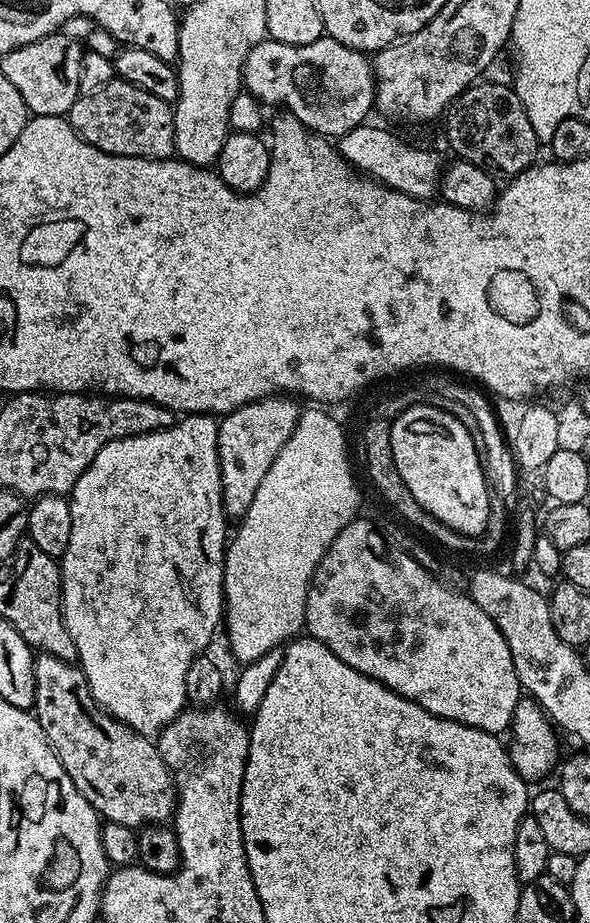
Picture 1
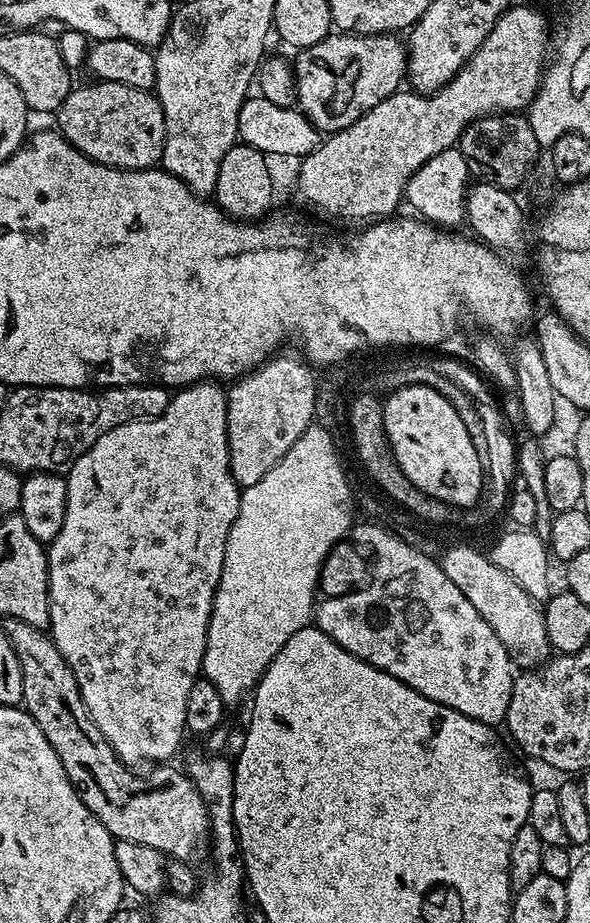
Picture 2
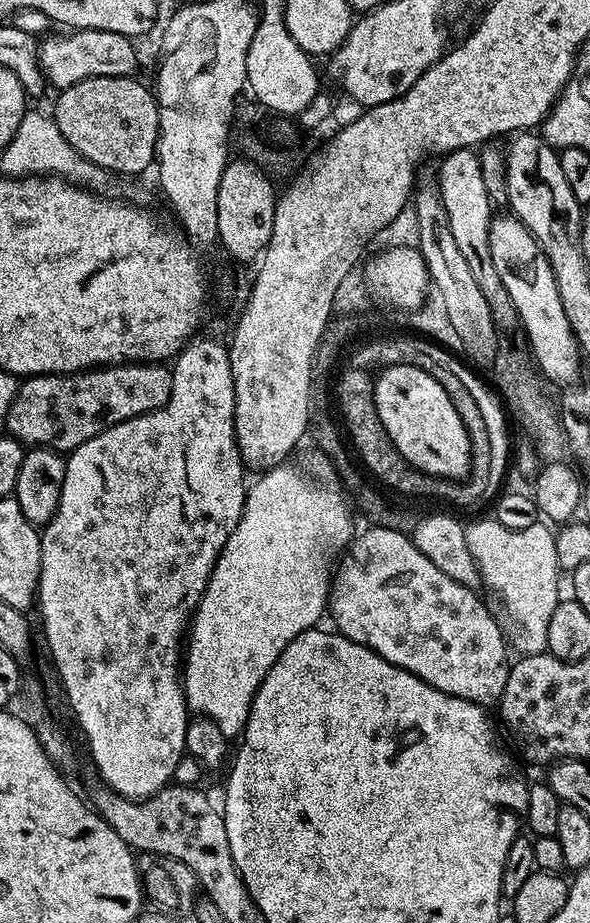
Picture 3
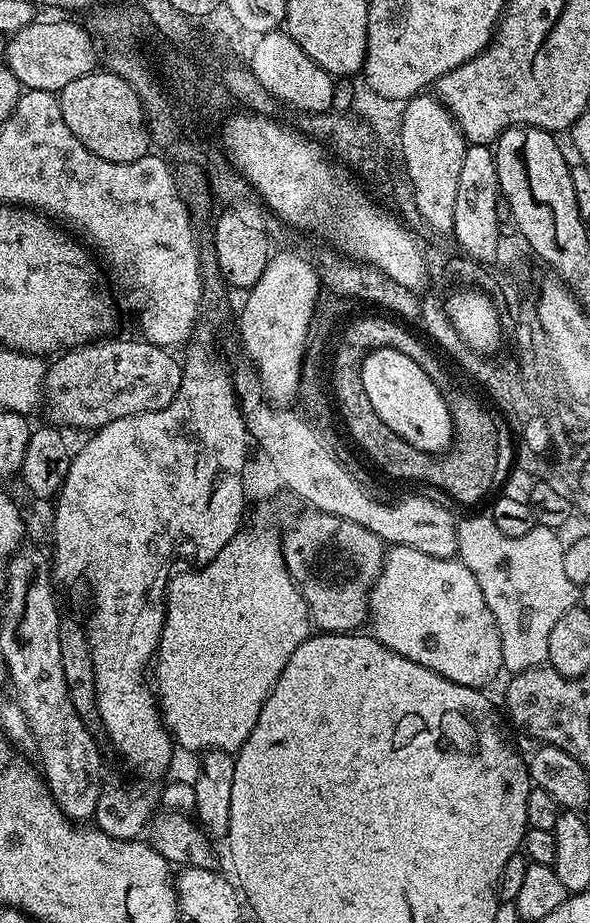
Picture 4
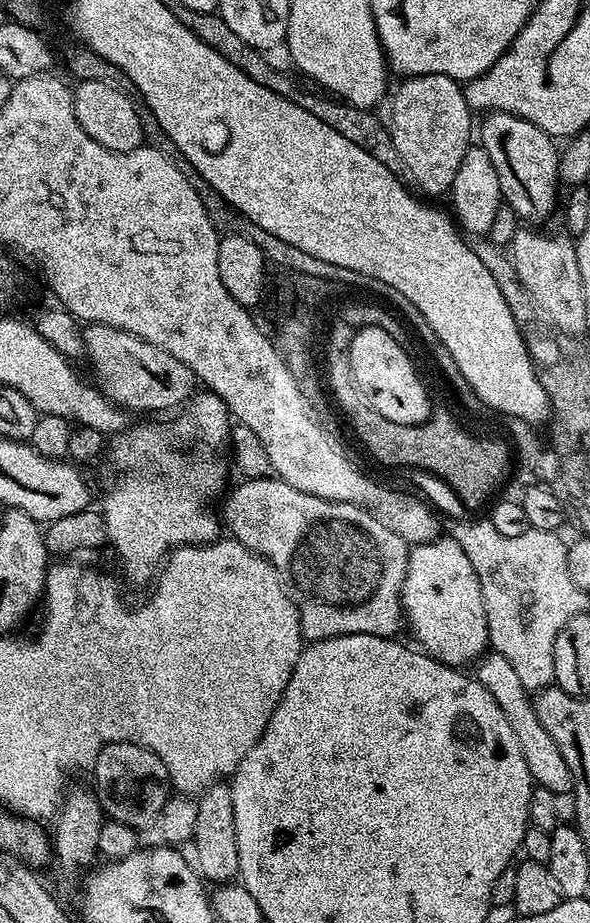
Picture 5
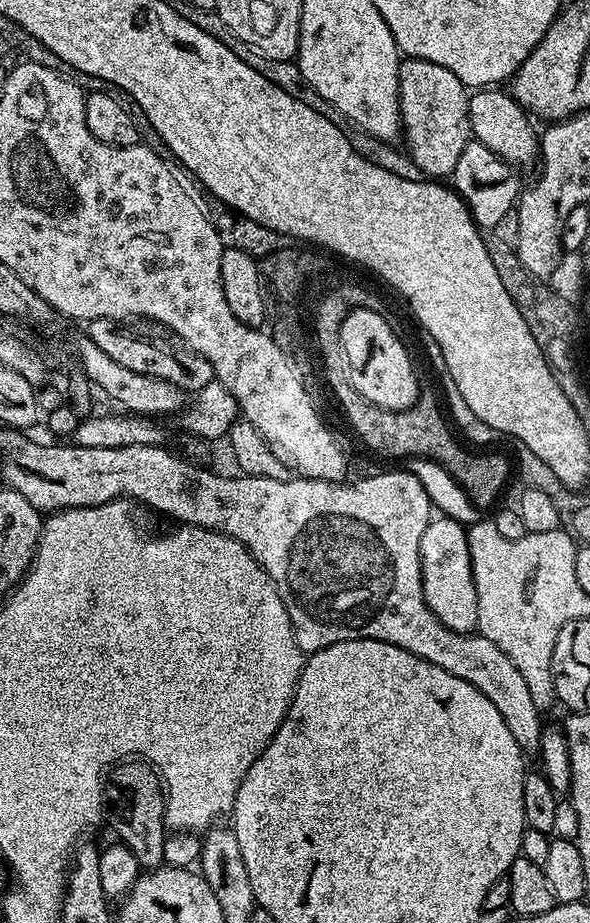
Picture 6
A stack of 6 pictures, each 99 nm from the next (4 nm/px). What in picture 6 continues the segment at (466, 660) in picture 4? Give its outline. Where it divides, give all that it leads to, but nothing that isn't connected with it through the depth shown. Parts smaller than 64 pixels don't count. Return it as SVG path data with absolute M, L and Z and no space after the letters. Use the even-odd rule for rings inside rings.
M441 514L429 520L422 534L420 565L424 575L424 597L430 610L450 630L471 633L476 628L478 598L465 525Z

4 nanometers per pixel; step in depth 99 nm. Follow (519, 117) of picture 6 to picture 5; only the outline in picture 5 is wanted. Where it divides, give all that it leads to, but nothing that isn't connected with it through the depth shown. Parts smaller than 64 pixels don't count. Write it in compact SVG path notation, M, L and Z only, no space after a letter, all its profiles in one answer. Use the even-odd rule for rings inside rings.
M489 112L481 120L484 121L478 124L478 144L494 162L503 203L511 206L525 225L543 225L540 223L550 219L556 208L556 187L562 184L557 141L514 114Z

